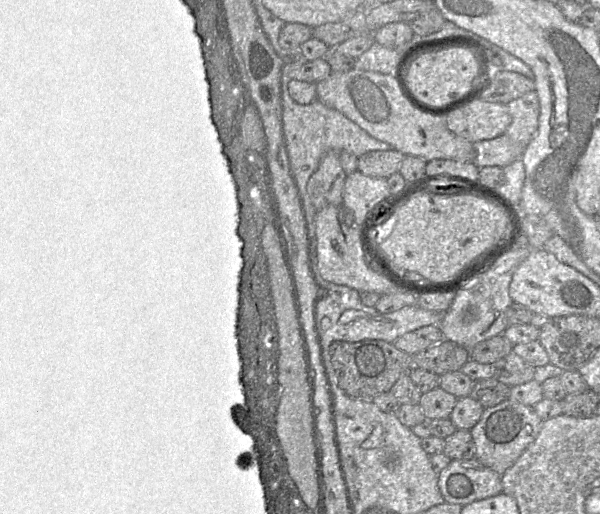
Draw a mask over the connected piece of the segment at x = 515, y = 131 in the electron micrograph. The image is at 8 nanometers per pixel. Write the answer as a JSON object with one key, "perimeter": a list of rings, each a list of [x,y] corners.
{"perimeter":[[[530,91],[507,104],[512,121],[505,135],[527,147],[539,126],[540,102],[535,91]]]}

